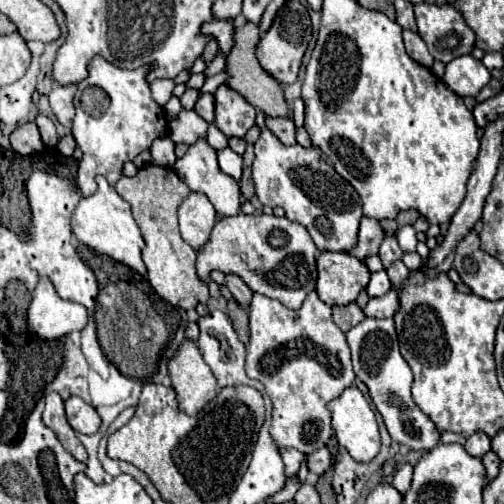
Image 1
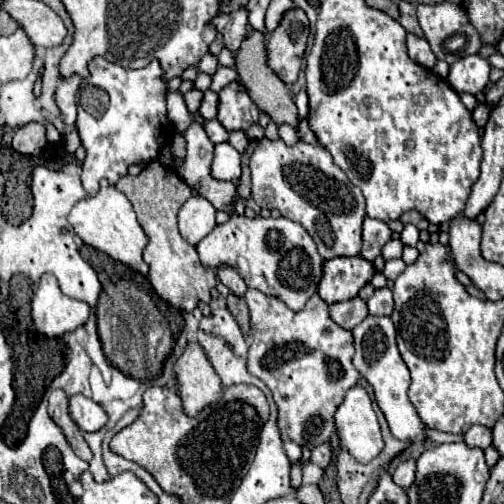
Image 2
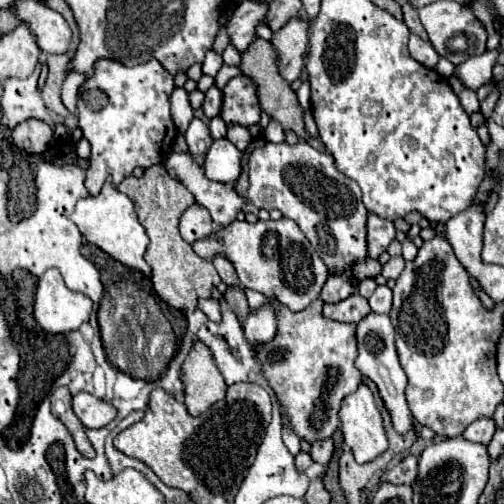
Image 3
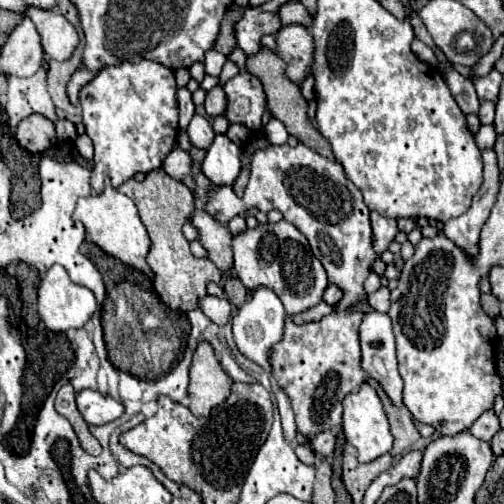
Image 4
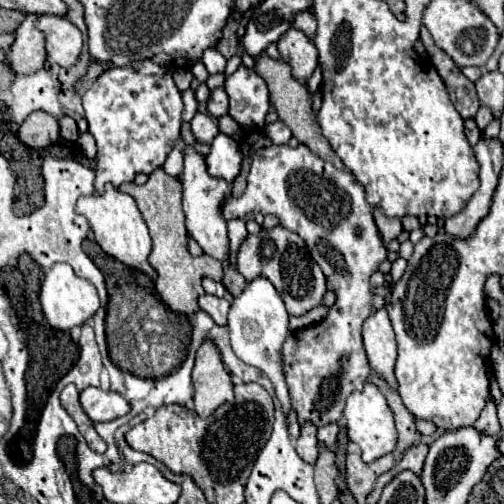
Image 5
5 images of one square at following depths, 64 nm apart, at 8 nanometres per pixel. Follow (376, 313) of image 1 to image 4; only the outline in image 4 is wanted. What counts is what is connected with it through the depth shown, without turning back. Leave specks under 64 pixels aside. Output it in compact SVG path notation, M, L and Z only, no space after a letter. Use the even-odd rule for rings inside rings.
M380 286L374 294L368 296L368 304L376 310L376 312L386 312L390 308L390 290L386 286Z

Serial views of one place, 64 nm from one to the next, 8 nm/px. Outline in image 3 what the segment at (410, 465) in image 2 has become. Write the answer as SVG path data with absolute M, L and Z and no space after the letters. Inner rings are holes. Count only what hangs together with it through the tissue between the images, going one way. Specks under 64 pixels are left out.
M406 456L398 466L394 466L392 470L384 472L379 482L373 488L376 492L383 482L392 482L392 484L412 484L414 478L418 474L418 458L416 456Z

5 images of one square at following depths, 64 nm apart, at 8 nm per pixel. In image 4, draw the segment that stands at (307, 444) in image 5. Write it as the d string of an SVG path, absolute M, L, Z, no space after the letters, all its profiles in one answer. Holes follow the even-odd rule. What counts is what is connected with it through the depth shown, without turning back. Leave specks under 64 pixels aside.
M296 446L296 456L298 456L300 462L304 462L308 466L314 466L316 464L316 456L310 450L310 446Z

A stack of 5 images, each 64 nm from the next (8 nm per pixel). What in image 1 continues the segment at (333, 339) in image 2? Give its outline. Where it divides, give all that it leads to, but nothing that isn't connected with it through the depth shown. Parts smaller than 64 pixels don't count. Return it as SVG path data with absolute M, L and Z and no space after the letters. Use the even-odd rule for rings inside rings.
M315 290L307 295L298 310L290 310L268 296L254 294L248 314L250 344L246 372L264 384L272 400L272 440L280 450L296 448L302 454L312 454L326 446L332 436L326 404L356 378L346 336L334 324L332 308L318 298ZM308 352L314 352L314 356Z

